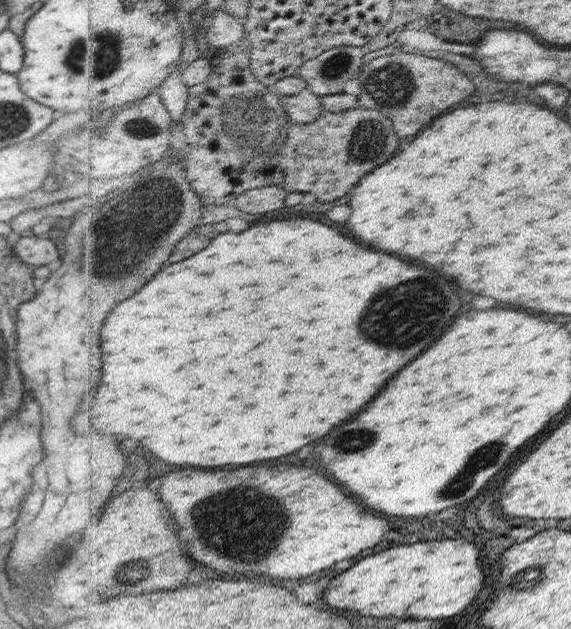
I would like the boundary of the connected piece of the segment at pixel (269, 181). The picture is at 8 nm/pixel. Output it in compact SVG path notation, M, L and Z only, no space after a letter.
M250 38L240 45L231 45L218 52L212 63L214 70L208 83L194 84L190 87L191 98L185 119L185 142L187 150L184 157L187 167L187 182L201 195L204 201L220 208L234 204L237 198L251 189L273 185L284 185L287 174L282 168L272 165L273 155L281 149L285 139L291 138L293 120L287 113L283 102L273 96L269 86L259 80L252 65Z

